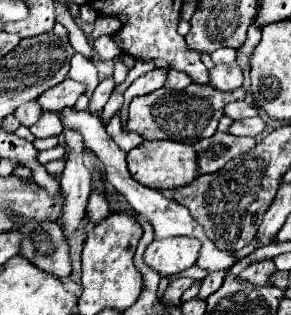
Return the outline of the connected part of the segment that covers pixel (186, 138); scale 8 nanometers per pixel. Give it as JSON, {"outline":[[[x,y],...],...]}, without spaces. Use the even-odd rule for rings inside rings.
{"outline":[[[189,84],[181,92],[159,88],[143,98],[133,98],[129,106],[127,130],[141,134],[145,140],[167,138],[183,144],[197,144],[199,140],[215,134],[217,124],[223,118],[223,108],[235,100],[245,100],[243,88],[229,92],[229,96],[205,96],[205,86],[195,86],[195,84]]]}

